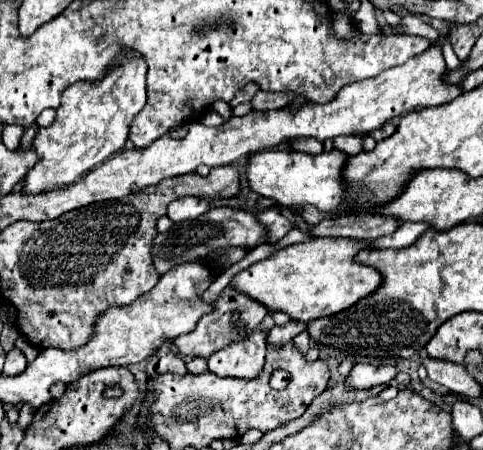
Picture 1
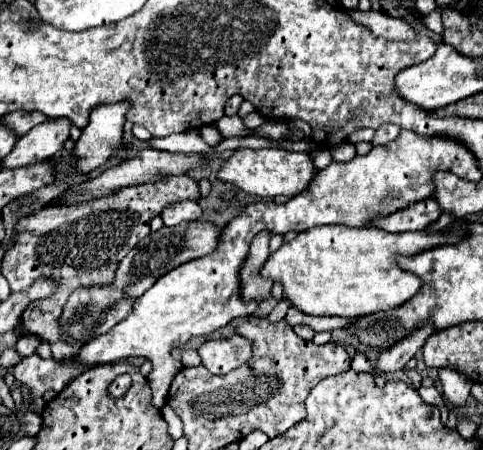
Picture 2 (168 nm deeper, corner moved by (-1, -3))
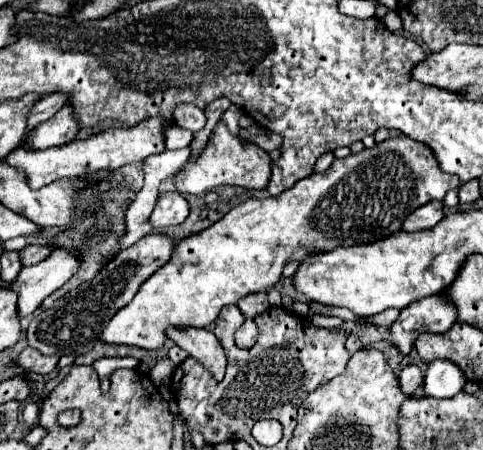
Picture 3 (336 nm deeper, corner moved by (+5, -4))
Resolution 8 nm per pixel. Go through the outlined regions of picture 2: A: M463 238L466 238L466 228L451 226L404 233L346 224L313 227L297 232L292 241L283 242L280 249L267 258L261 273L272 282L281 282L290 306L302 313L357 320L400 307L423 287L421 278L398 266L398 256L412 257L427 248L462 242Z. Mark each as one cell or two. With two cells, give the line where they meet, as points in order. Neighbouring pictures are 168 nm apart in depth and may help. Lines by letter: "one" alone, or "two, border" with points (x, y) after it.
A: one

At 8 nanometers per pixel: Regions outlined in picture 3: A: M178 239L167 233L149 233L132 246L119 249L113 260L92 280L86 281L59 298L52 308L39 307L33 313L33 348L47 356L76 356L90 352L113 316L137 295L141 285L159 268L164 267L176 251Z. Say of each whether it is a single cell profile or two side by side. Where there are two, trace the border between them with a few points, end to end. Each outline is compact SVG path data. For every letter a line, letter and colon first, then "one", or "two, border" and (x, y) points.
A: one

